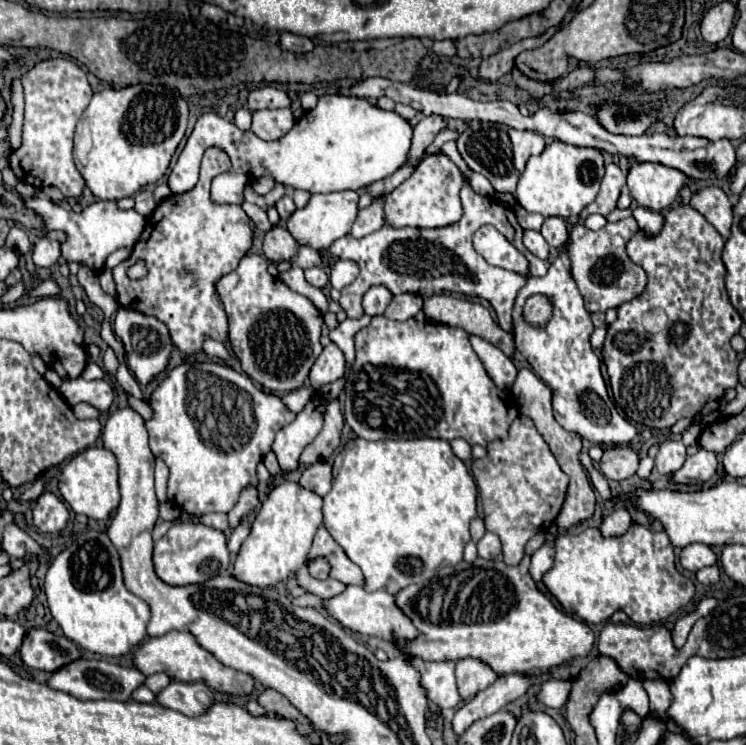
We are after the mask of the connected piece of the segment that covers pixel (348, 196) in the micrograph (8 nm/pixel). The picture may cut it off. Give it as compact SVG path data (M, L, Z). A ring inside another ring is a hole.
M352 190L344 192L332 192L332 194L312 194L308 204L300 210L296 210L286 224L286 230L294 236L294 240L300 246L312 246L314 250L326 250L334 240L346 236L352 228L352 222L356 218L356 202L358 194Z

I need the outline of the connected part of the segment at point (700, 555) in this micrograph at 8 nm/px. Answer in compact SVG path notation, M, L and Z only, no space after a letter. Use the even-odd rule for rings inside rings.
M690 544L680 552L680 564L684 570L698 572L704 566L716 564L716 554L706 544Z

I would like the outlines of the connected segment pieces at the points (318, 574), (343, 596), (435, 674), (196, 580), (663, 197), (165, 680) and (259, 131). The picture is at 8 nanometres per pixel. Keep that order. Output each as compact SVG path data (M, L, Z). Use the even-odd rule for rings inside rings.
M318 558L314 562L308 562L308 568L310 568L310 574L314 578L328 578L328 572L330 572L330 566L324 558Z
M346 586L344 592L340 592L338 596L326 598L324 600L324 608L326 612L340 622L344 628L348 630L356 630L360 634L368 634L368 636L376 636L382 638L386 642L390 642L394 636L398 638L408 638L412 640L416 636L416 628L412 626L412 622L408 622L408 618L404 618L404 614L400 614L400 610L396 610L394 604L394 596L384 592L384 590L376 590L376 592L366 592L362 586Z
M410 658L422 674L422 686L428 690L428 698L440 709L456 708L460 696L454 680L454 662L424 662L420 658Z
M174 524L166 536L154 544L154 570L158 578L170 586L190 586L202 584L214 576L226 574L230 564L230 554L226 548L226 538L222 532L208 528L204 524Z
M632 164L628 172L628 188L632 198L654 212L662 212L668 208L680 194L684 186L688 186L692 178L682 174L676 168L668 168L662 164Z
M152 674L146 678L146 686L154 692L154 694L160 694L168 684L170 684L170 676L168 674Z
M292 108L258 110L252 118L252 132L262 140L280 140L296 124Z

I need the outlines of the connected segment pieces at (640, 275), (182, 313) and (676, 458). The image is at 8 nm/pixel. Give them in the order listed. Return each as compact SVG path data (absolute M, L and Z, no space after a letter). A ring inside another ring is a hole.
M624 218L616 224L606 224L598 232L588 230L584 224L576 224L570 232L568 258L572 260L572 270L576 278L576 286L584 298L584 306L588 312L606 312L608 308L618 308L624 302L638 298L646 288L646 272L634 264L626 254L626 242L638 230L636 220Z
M208 150L202 160L204 174L194 190L168 196L146 218L144 234L136 242L132 256L114 268L118 302L124 308L160 318L172 336L172 342L184 354L202 350L206 336L224 342L228 338L228 320L224 304L216 294L216 280L232 272L252 248L250 218L238 204L216 204L210 198L212 178L230 169L231 162L222 150ZM144 260L148 274L140 280L128 278L126 270Z
M664 440L656 454L656 470L664 476L674 474L686 460L686 446L682 440Z

